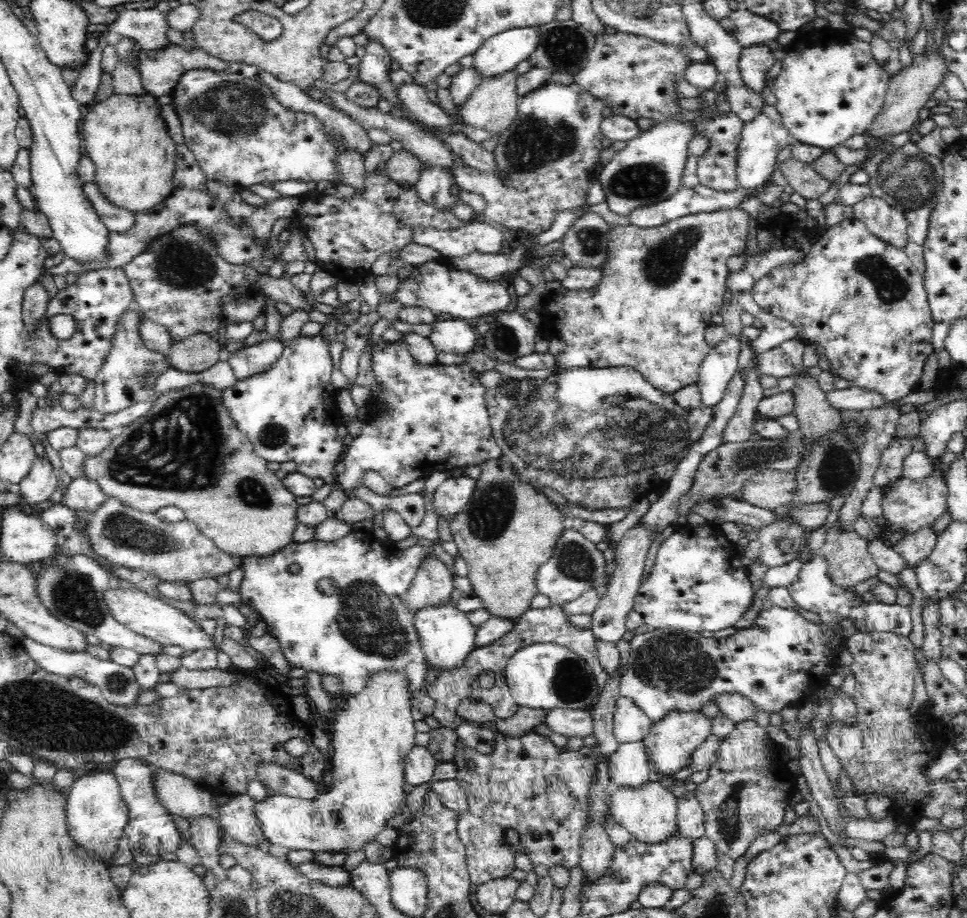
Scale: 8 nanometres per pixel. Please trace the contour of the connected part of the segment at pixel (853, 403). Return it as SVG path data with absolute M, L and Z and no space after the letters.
M850 386L846 389L834 389L826 392L826 401L838 410L863 411L878 408L886 404L882 395L874 389Z

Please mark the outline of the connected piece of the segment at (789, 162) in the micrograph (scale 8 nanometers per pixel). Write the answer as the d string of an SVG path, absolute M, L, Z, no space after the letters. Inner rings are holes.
M790 157L780 166L783 175L786 177L788 184L794 188L800 196L807 200L819 200L832 186L832 183L818 174L810 163L804 163Z

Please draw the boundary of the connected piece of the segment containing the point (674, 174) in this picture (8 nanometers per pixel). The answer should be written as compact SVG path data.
M625 32L614 34L599 34L595 36L595 43L590 51L585 66L574 75L573 83L586 90L594 99L600 100L606 107L610 107L614 115L630 119L647 118L654 121L650 130L644 130L633 140L627 142L626 147L616 152L614 157L605 165L598 176L599 183L605 194L608 208L624 217L628 217L636 208L662 203L671 198L682 187L682 173L689 157L688 144L695 137L695 122L684 122L677 114L680 96L676 94L676 78L684 77L686 68L693 64L686 47L682 45L666 45L654 39Z

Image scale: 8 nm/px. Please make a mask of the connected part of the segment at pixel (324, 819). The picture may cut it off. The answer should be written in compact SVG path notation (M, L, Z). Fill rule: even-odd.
M380 670L380 672L374 672L370 674L368 683L366 684L365 690L363 692L350 695L344 700L343 711L335 712L334 720L332 722L332 729L329 732L330 742L332 743L332 761L331 771L333 774L333 782L331 784L330 790L324 794L319 794L313 799L301 799L294 798L291 796L284 795L272 795L258 801L258 804L254 806L254 813L256 813L256 818L258 818L259 824L261 824L261 830L266 838L269 840L270 844L284 846L284 848L290 849L306 849L311 850L315 853L322 852L354 852L357 850L364 850L364 844L368 842L374 842L378 837L380 832L390 828L388 820L396 814L400 814L404 810L404 802L408 796L406 793L406 781L404 781L404 762L406 756L408 756L410 749L416 746L414 741L414 735L416 734L416 726L414 725L414 719L412 719L412 713L410 712L410 707L412 707L412 695L408 693L408 683L406 683L406 678L403 674L397 672L397 670Z

